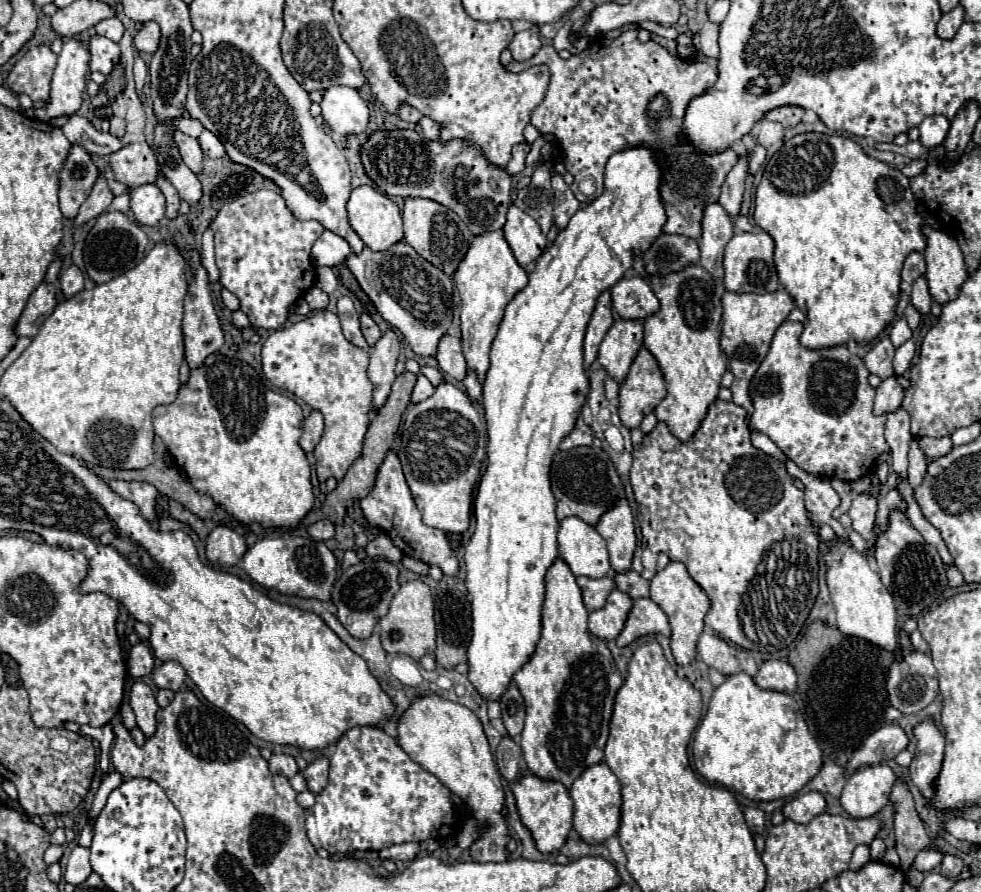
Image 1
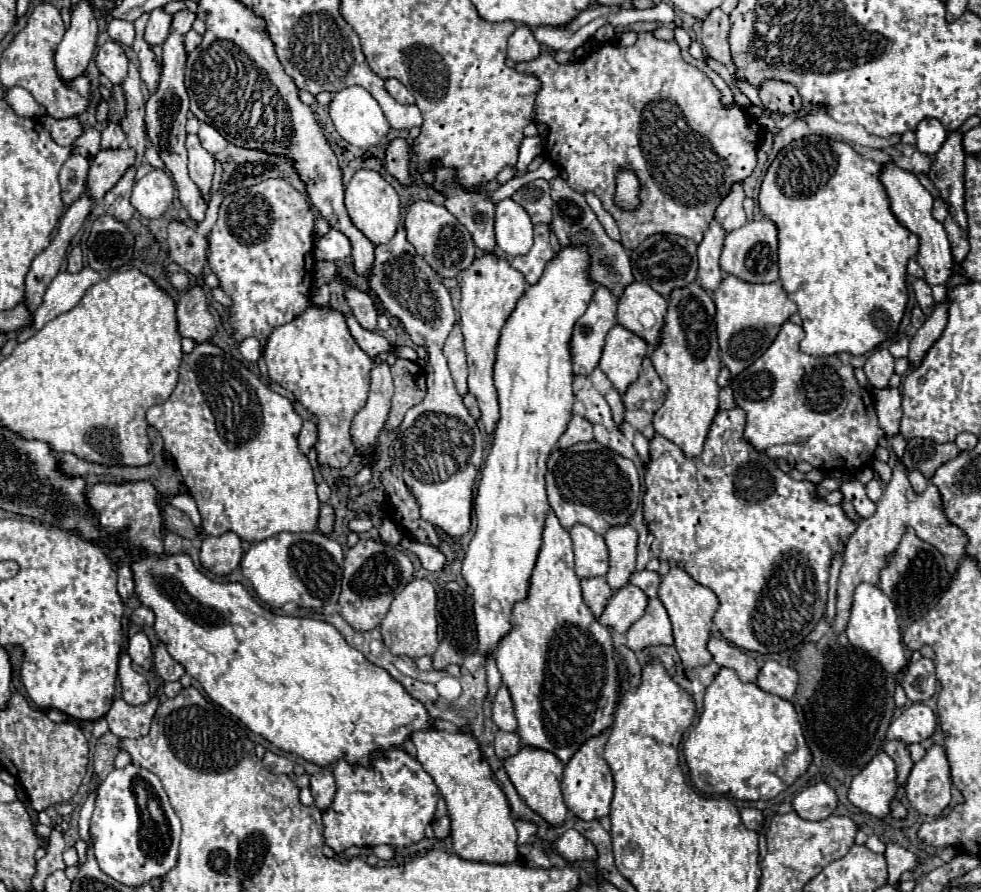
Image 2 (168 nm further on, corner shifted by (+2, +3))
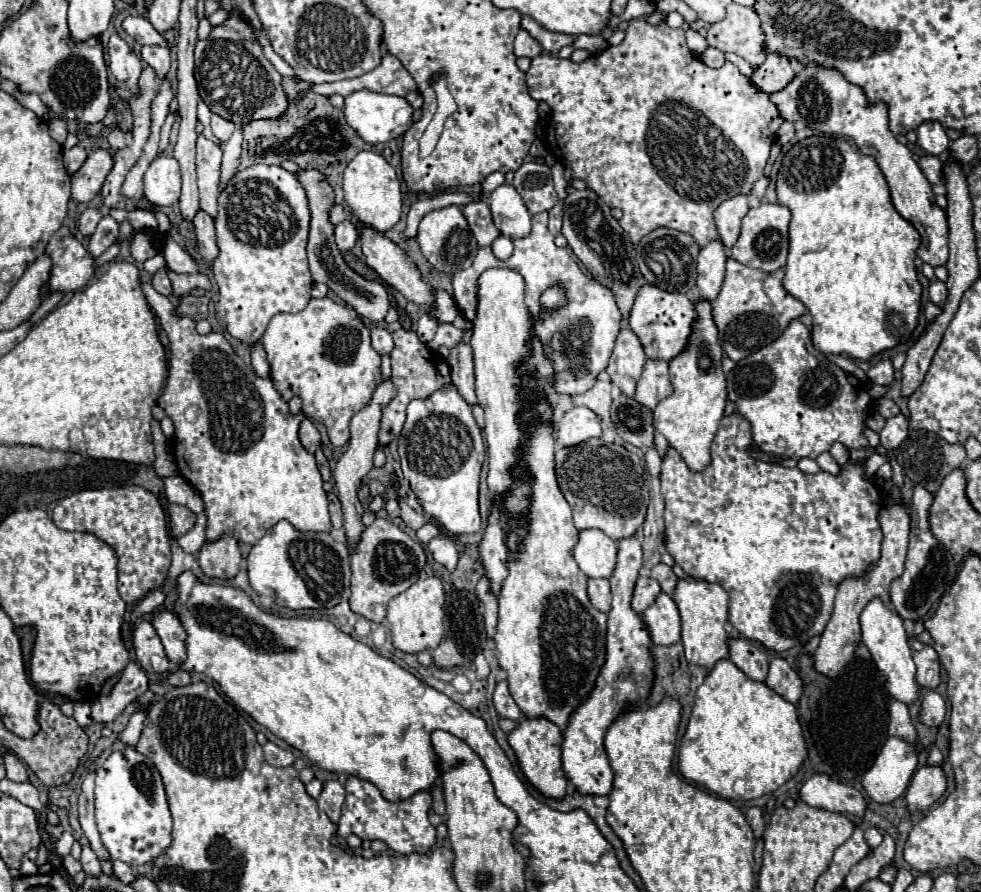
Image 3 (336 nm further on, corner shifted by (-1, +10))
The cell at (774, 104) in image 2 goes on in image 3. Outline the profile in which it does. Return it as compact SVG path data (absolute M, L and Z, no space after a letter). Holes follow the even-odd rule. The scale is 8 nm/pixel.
M768 54L768 60L754 70L752 74L752 82L772 94L772 92L778 92L780 88L784 88L788 84L788 80L792 80L794 76L794 68L790 64L790 60L782 54Z

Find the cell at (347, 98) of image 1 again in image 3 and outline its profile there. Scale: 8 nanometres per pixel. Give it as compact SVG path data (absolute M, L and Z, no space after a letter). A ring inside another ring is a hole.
M354 92L352 96L346 98L346 106L344 106L344 116L348 124L352 124L358 136L370 144L388 142L402 136L410 128L410 122L414 122L412 112L414 108L408 104L406 98L378 94L378 92Z

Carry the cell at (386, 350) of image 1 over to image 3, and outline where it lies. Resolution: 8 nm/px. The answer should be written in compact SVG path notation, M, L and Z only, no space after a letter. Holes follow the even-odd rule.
M386 380L386 382L382 382L382 384L376 388L376 392L374 392L370 404L368 404L364 410L360 410L358 414L354 414L354 418L352 418L352 422L350 422L350 432L352 432L352 436L350 436L350 442L348 442L348 450L346 450L346 452L342 454L342 458L336 462L336 468L334 468L334 472L332 472L332 478L334 478L336 488L338 488L338 500L342 502L342 508L344 508L344 530L346 530L346 538L348 538L348 546L350 546L350 548L358 546L360 536L362 536L362 532L366 530L366 526L364 526L364 522L362 522L364 508L362 508L362 504L360 504L360 500L358 500L358 490L360 490L362 478L364 478L364 476L370 472L370 468L374 466L372 456L374 456L374 452L376 452L376 448L378 448L378 430L380 430L382 406L388 404L388 400L392 400L394 394L396 394L396 390L394 390L392 380Z

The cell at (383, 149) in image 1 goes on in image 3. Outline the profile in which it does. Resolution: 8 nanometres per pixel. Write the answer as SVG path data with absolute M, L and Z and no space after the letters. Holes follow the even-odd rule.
M476 200L464 206L464 216L470 224L470 230L478 242L478 246L490 246L498 236L498 228L492 222L490 206L484 200Z

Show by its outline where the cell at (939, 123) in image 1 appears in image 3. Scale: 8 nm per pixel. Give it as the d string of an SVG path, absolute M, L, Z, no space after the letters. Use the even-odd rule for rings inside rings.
M924 122L916 130L916 134L918 134L918 146L928 156L942 156L950 146L950 140L940 122Z

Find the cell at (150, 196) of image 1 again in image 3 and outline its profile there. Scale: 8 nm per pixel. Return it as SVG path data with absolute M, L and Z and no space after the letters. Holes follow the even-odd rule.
M158 156L144 174L144 194L154 206L172 206L180 198L180 166L174 156Z

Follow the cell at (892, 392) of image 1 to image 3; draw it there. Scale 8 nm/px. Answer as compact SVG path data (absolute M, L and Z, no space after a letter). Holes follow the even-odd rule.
M898 414L886 420L886 426L880 432L880 446L894 450L902 444L902 440L908 436L908 420L906 416Z

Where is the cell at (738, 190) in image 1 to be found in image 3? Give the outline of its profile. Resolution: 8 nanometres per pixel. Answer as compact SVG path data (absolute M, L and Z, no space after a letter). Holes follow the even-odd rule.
M734 196L714 210L714 222L720 234L720 242L726 248L732 248L736 244L740 236L740 222L748 208L750 208L748 196Z

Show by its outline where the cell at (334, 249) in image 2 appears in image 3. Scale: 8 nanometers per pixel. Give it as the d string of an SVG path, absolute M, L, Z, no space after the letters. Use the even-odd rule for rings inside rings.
M344 220L336 226L336 244L340 248L340 252L346 252L346 250L352 250L356 240L358 240L358 230L356 226L352 224L352 220Z

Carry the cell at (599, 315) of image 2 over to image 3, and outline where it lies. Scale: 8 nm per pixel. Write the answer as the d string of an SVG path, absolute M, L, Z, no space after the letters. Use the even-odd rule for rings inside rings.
M540 212L532 216L532 232L524 238L514 238L514 252L508 260L498 260L492 254L490 246L478 250L470 268L460 270L452 276L454 300L460 314L466 320L476 318L478 306L478 278L488 268L510 268L522 274L526 282L526 306L534 322L534 334L540 338L544 346L544 356L554 366L554 390L558 394L582 394L590 390L598 378L598 374L608 366L608 358L614 348L614 340L620 332L622 314L616 306L616 300L608 288L604 288L598 280L586 276L578 264L572 260L566 248L558 248L554 244L554 236L548 232L548 212ZM558 284L566 292L566 304L556 310L546 310L540 304L540 294L550 286Z

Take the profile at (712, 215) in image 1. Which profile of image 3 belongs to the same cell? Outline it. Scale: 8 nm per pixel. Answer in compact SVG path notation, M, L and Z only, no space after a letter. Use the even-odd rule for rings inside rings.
M714 240L712 244L708 244L706 248L700 250L698 256L698 278L696 278L696 286L698 286L698 296L702 300L712 302L722 286L724 274L726 274L726 252L720 240Z

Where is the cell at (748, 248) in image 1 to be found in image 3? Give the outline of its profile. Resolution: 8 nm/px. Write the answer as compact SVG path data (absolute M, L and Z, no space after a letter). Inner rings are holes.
M760 204L750 208L742 220L742 234L738 242L732 246L730 256L744 266L760 268L766 272L774 272L786 264L788 256L788 224L790 224L790 210L780 204Z

